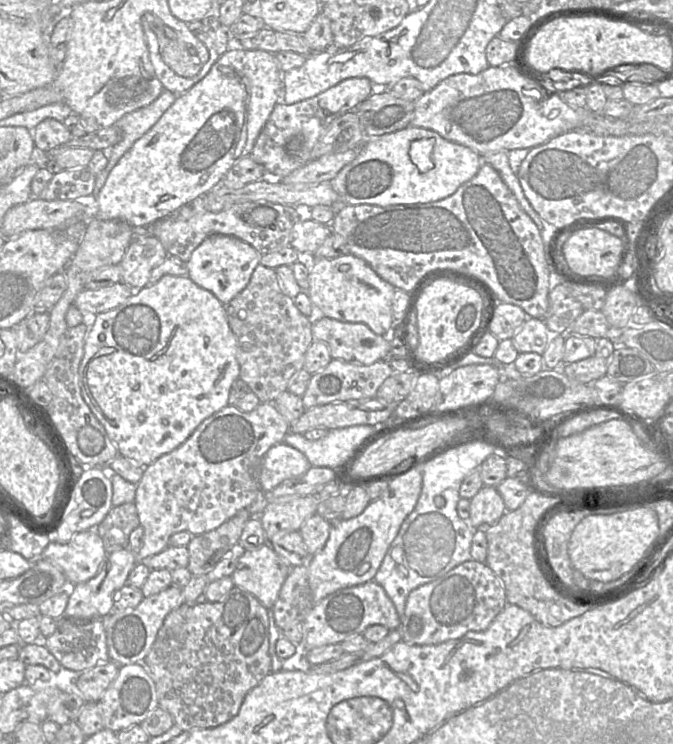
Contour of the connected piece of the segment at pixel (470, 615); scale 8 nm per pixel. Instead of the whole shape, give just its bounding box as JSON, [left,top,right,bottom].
[399,560,506,645]

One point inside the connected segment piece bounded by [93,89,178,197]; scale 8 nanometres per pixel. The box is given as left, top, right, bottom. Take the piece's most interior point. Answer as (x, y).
(133, 125)

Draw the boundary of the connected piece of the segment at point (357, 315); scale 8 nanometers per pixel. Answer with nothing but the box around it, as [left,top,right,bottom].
[307,254,395,336]

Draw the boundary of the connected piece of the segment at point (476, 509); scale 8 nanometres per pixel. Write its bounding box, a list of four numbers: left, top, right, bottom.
[469,486,506,528]

